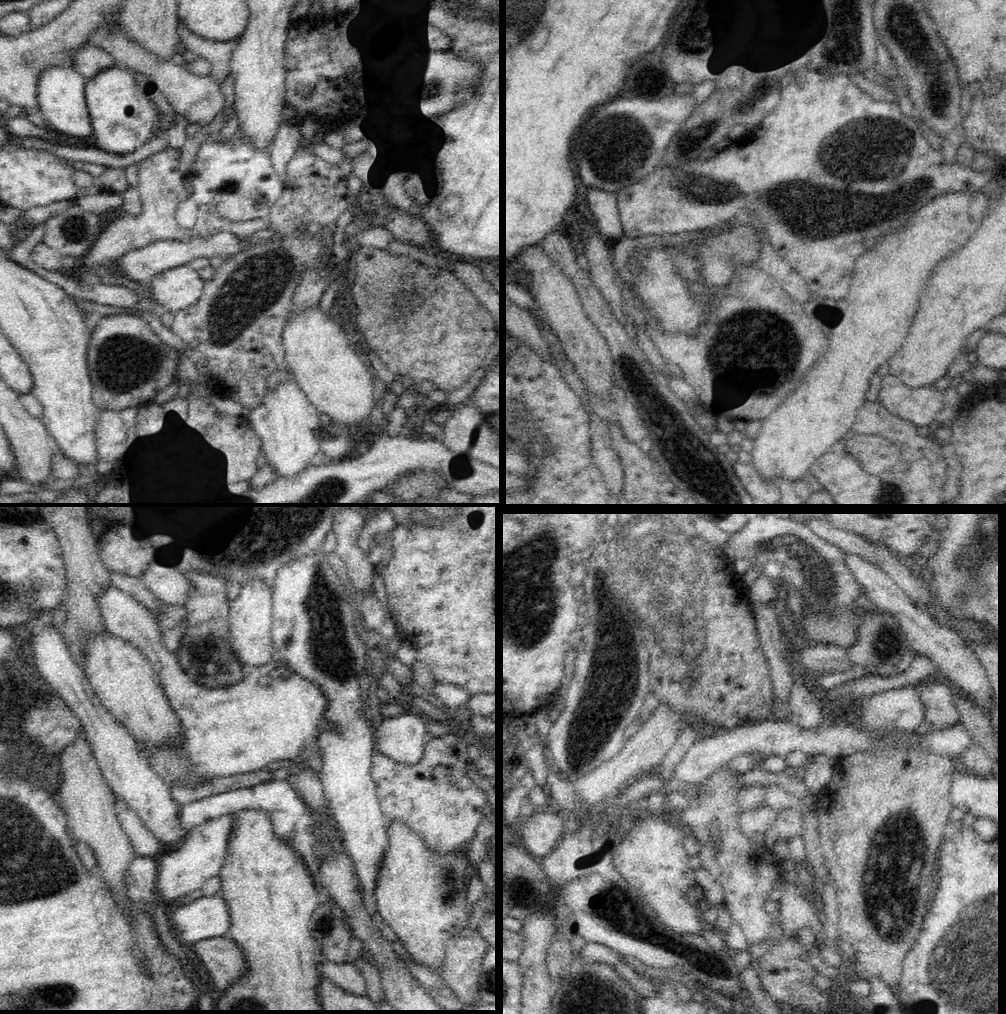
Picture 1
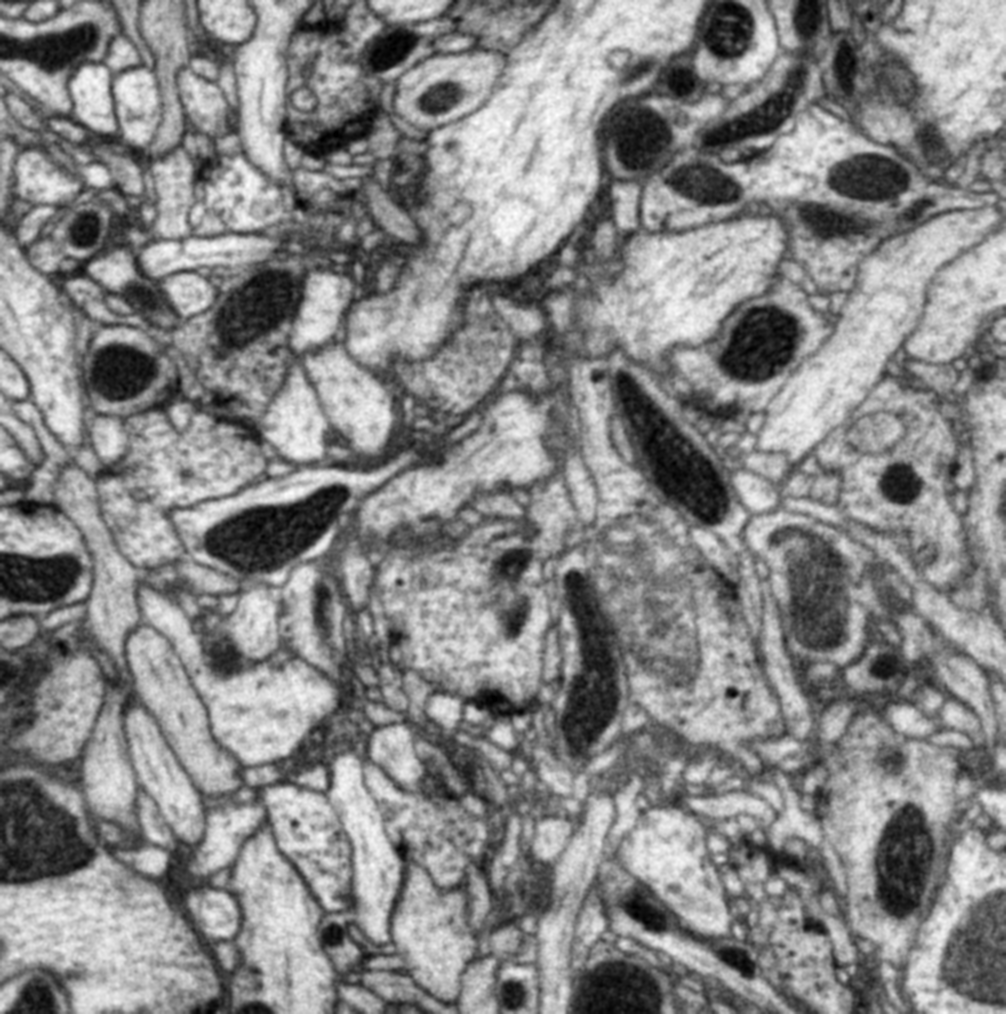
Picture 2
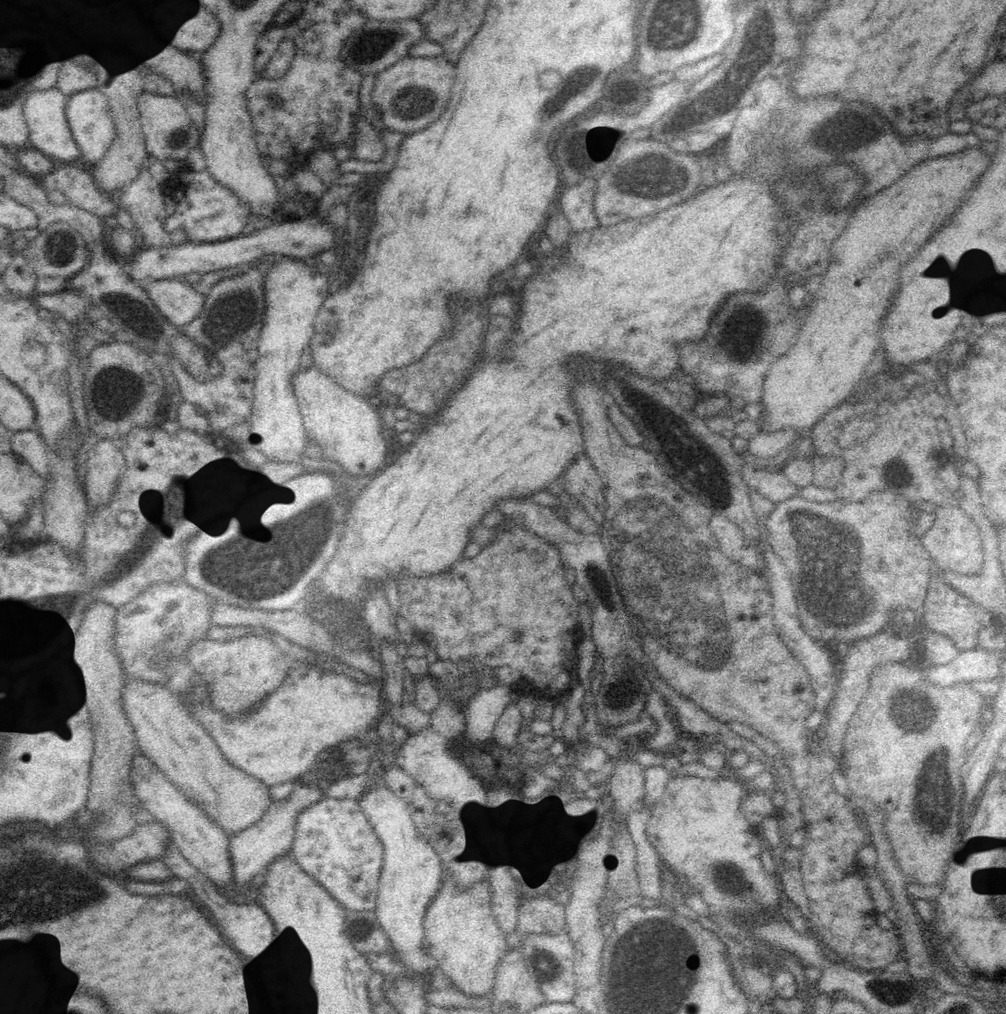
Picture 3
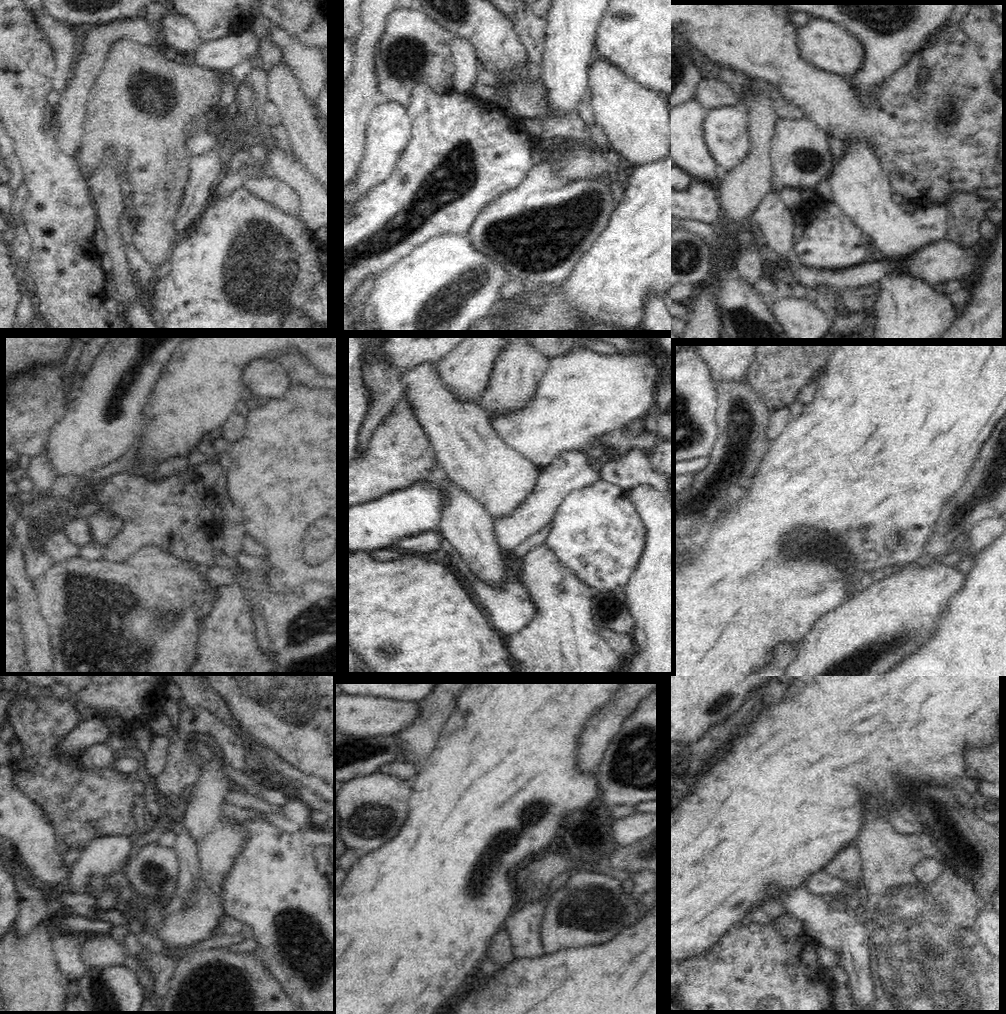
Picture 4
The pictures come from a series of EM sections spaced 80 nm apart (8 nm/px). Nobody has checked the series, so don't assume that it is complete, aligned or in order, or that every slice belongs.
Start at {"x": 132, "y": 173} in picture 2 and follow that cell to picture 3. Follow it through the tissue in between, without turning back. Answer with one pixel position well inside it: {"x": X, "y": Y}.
{"x": 74, "y": 180}

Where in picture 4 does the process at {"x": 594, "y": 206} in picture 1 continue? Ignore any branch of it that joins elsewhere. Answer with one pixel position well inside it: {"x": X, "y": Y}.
{"x": 524, "y": 923}

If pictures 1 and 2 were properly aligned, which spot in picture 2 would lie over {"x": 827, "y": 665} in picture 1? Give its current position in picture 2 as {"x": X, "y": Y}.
{"x": 821, "y": 678}

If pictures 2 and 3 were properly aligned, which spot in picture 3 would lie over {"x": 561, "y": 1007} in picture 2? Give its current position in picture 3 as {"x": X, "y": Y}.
{"x": 596, "y": 980}

